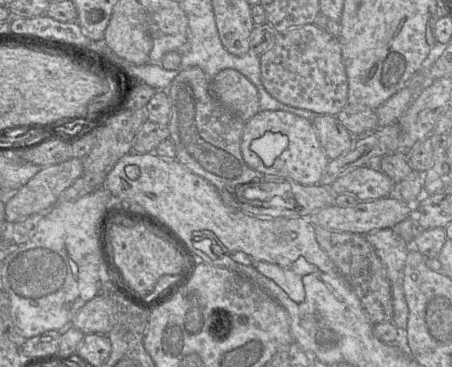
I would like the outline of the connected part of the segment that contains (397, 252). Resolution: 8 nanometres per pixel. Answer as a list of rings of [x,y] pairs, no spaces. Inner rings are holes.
[[[411,213],[393,228],[373,230],[364,235],[386,271],[392,292],[391,321],[400,331],[406,330],[408,321],[408,306],[403,290],[404,265],[416,233],[417,226]]]

